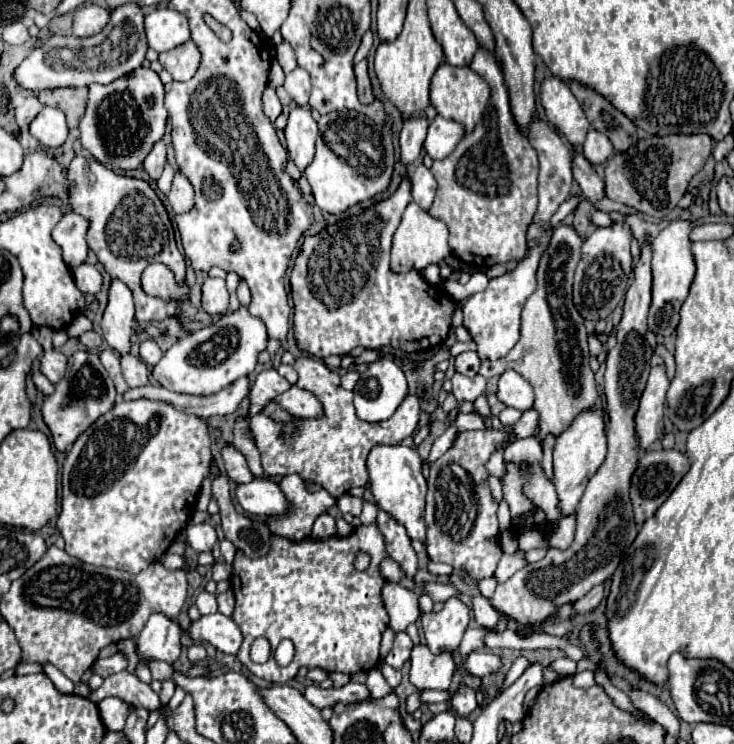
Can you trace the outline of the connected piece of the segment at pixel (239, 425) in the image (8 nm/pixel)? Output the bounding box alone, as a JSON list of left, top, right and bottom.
[232,415,282,483]

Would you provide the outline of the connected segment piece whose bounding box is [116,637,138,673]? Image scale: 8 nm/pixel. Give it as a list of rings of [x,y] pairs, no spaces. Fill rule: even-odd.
[[[132,637],[132,639],[120,639],[120,643],[116,643],[116,645],[118,645],[118,651],[124,651],[124,655],[126,655],[128,661],[130,661],[128,671],[134,673],[134,665],[136,665],[136,661],[138,661],[138,655],[136,655],[136,639],[134,639],[134,637]]]

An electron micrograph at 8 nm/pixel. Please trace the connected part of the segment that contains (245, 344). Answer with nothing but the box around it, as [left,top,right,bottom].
[152,307,268,395]

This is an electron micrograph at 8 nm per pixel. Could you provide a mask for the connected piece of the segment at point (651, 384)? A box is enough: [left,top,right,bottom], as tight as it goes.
[636,365,670,449]

